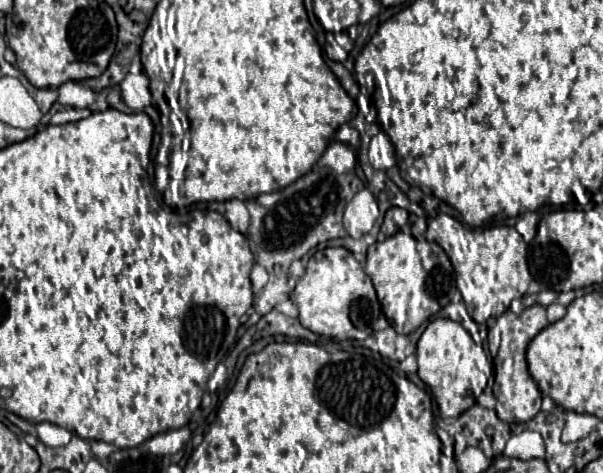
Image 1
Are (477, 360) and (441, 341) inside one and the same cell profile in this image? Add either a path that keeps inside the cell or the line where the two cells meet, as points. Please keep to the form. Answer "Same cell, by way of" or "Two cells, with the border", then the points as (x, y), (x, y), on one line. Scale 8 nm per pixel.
Same cell, by way of (469, 355), (457, 328)

